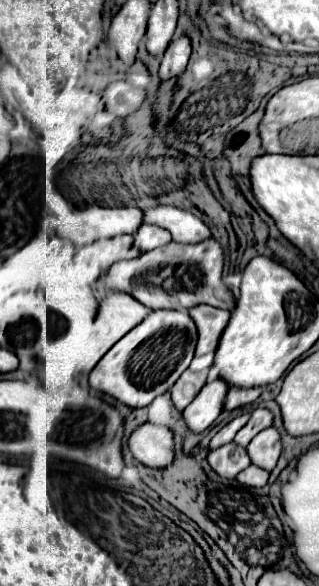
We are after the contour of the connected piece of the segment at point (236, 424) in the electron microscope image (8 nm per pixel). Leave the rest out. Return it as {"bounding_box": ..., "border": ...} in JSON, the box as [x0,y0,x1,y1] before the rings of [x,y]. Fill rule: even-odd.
{"bounding_box":[210,412,250,448],"border":[[[246,412],[246,414],[240,414],[240,416],[236,416],[230,424],[226,424],[214,438],[212,438],[212,442],[210,442],[210,448],[218,448],[218,446],[224,446],[224,444],[228,444],[228,442],[232,442],[234,440],[234,436],[236,436],[236,432],[248,422],[248,418],[250,418],[250,412]]]}

